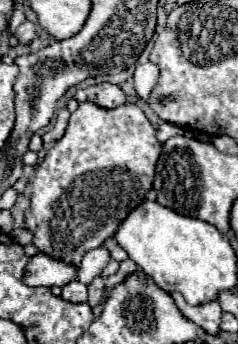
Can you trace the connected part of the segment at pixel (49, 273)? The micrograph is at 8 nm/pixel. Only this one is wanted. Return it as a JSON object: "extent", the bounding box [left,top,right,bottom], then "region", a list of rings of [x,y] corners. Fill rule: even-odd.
{"extent":[24,254,78,286],"region":[[[36,254],[30,258],[24,282],[28,286],[64,286],[78,274],[74,264],[50,258],[48,254]]]}

